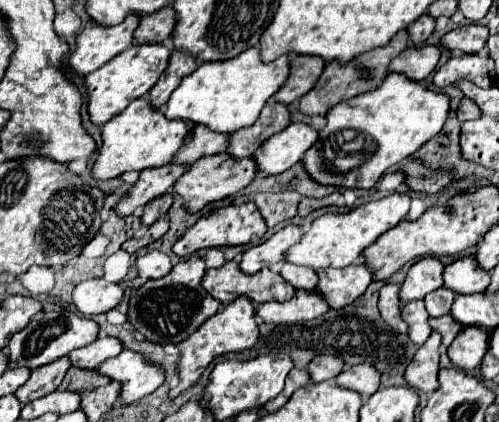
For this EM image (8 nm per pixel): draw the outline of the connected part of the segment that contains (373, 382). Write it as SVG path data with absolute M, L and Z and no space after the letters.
M362 363L362 365L354 365L354 367L346 367L338 377L336 377L336 385L356 391L358 395L362 395L364 399L368 399L372 393L378 391L380 385L380 373Z

